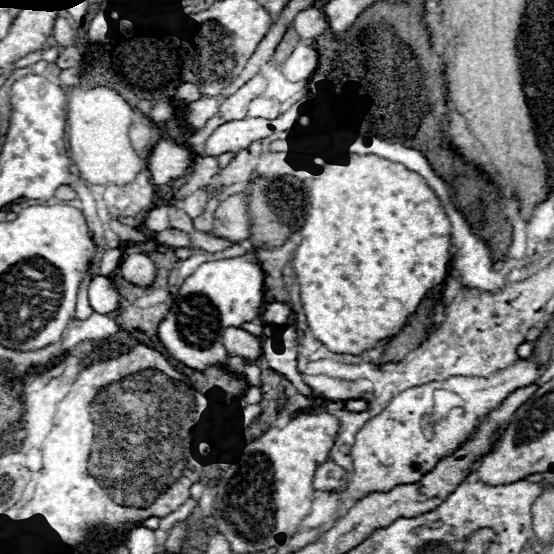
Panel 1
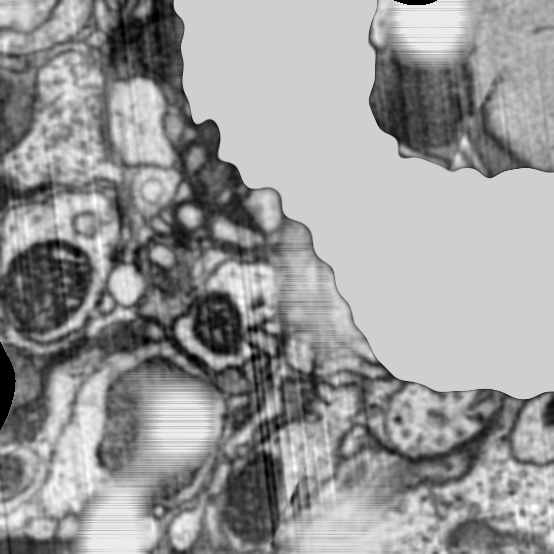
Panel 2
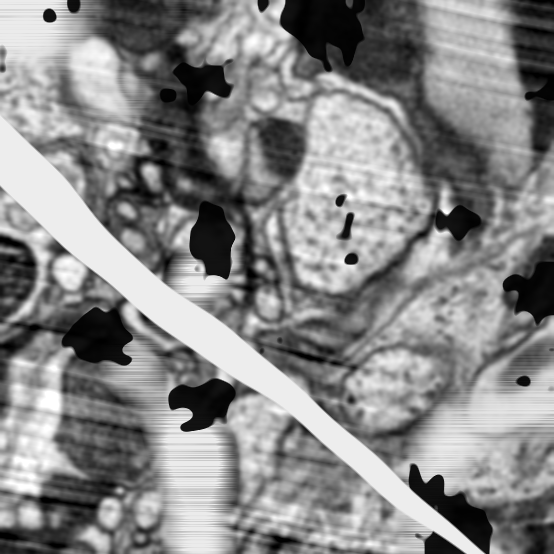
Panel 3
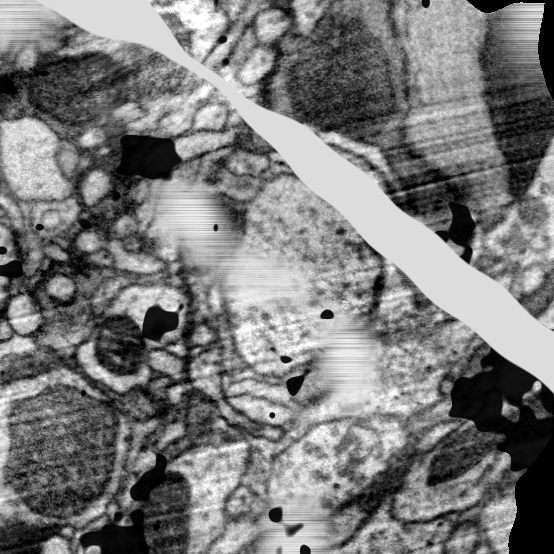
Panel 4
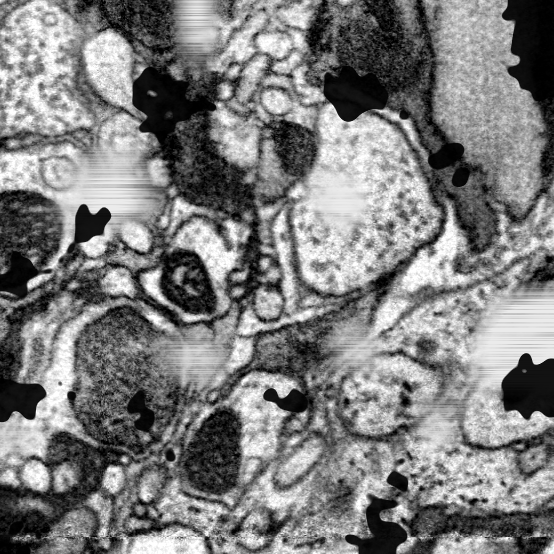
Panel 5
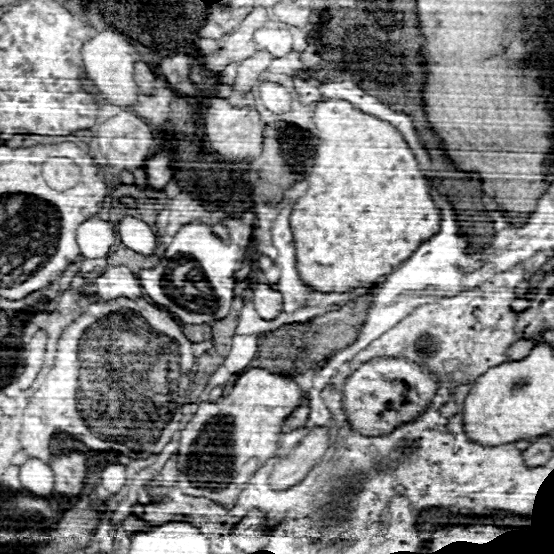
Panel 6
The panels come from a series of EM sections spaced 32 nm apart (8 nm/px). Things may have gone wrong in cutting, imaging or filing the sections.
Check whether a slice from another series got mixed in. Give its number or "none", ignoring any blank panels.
none

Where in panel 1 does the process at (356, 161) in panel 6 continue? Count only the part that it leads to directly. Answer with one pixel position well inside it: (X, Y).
(376, 242)

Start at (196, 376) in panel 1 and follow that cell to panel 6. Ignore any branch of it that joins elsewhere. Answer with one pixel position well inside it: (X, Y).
(196, 334)

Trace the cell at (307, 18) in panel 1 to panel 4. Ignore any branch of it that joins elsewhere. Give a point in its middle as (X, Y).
(272, 26)

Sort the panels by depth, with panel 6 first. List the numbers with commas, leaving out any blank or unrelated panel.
6, 5, 3, 2, 4, 1

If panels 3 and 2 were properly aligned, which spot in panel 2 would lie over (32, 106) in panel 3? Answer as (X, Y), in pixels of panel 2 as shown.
(72, 146)

